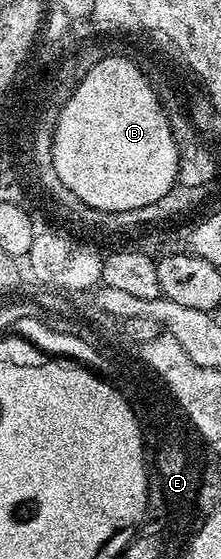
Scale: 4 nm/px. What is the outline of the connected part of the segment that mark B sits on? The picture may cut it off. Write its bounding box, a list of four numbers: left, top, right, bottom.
[52,55,179,212]

